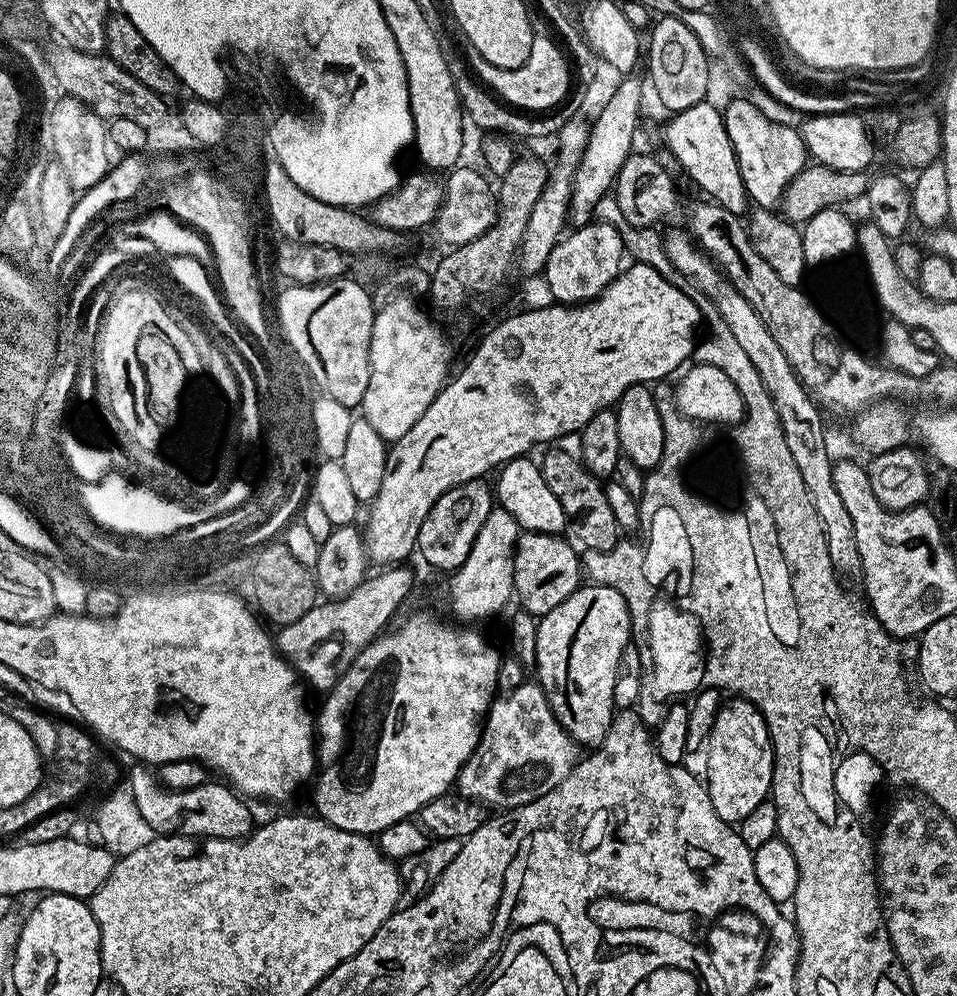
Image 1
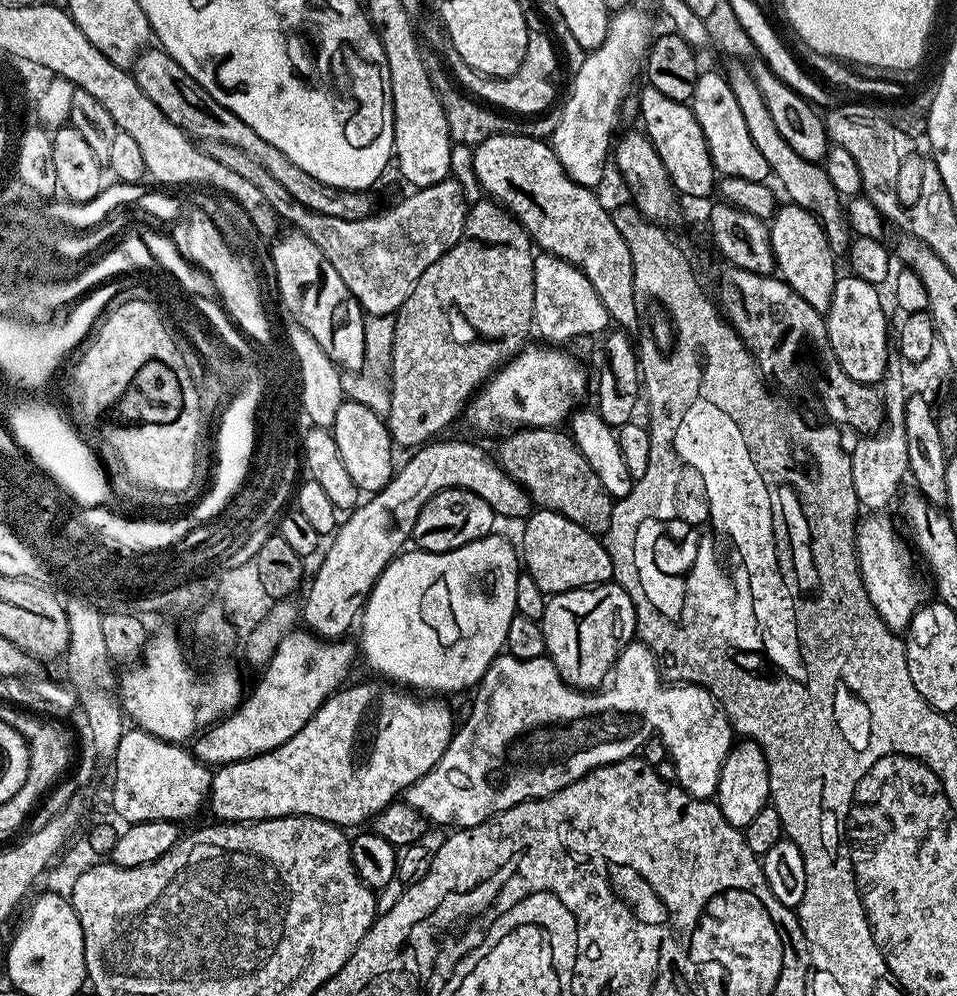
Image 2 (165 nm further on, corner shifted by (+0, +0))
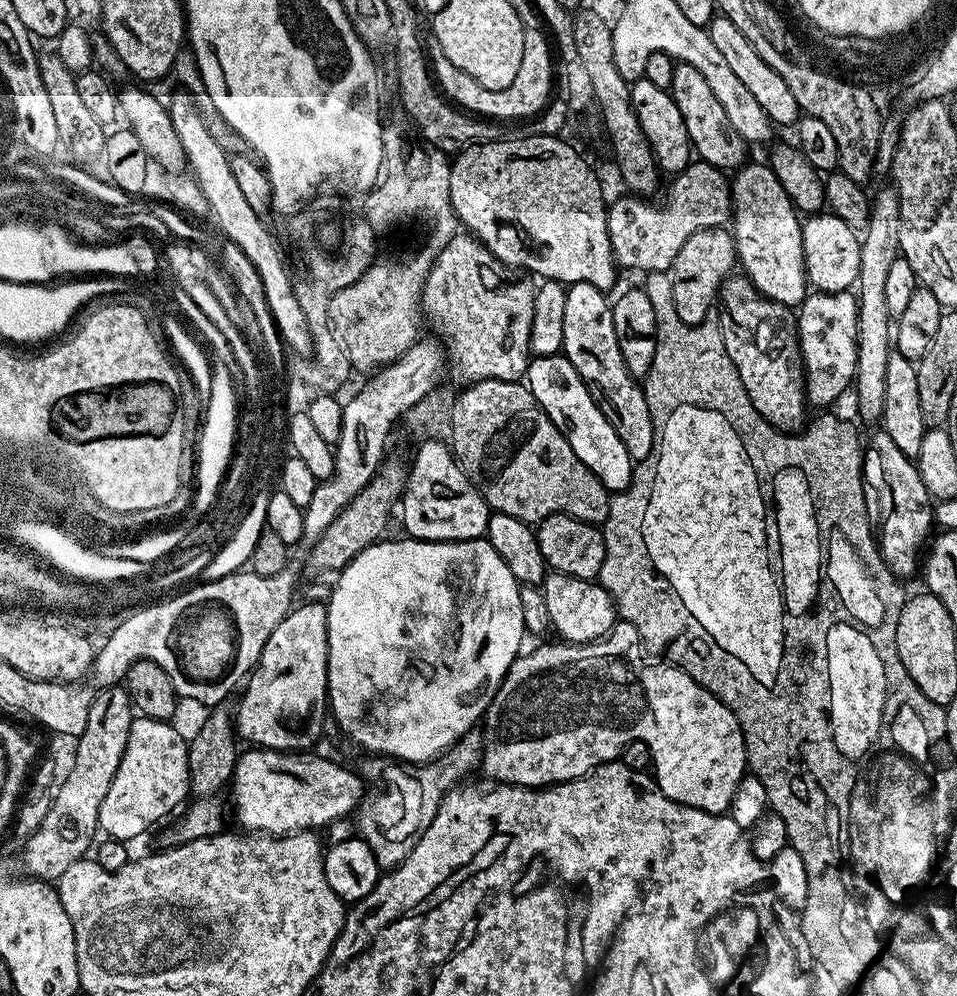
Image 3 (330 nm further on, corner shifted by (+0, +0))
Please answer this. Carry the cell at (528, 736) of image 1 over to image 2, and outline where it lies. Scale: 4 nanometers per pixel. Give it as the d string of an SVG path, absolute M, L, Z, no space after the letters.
M642 642L625 644L620 649L620 654L616 657L616 663L612 666L610 679L603 686L595 690L572 688L558 674L552 660L549 660L547 655L543 654L540 657L530 658L529 660L519 660L512 655L501 654L497 656L495 662L489 666L484 677L476 685L474 689L476 697L472 700L472 709L469 710L468 717L464 720L464 725L461 728L459 725L453 731L452 740L446 746L440 761L425 776L418 778L418 782L411 784L403 792L402 799L404 803L414 806L414 810L422 813L425 820L433 825L443 826L448 830L473 828L488 821L492 815L496 815L500 811L509 810L511 807L518 806L519 803L526 803L528 800L535 800L536 797L548 796L552 792L559 792L561 788L574 783L576 779L582 778L587 772L600 768L604 764L613 764L619 760L635 757L641 751L645 739L655 734L664 743L664 750L670 764L672 760L672 768L676 771L676 776L674 775L675 783L679 784L681 788L686 789L694 798L712 800L716 795L722 762L734 743L734 729L729 724L728 717L724 715L724 711L716 703L715 698L706 689L700 687L700 685L683 682L663 682L664 684L660 684L660 680L662 681L662 672L658 667L657 657L652 649L646 647Z

